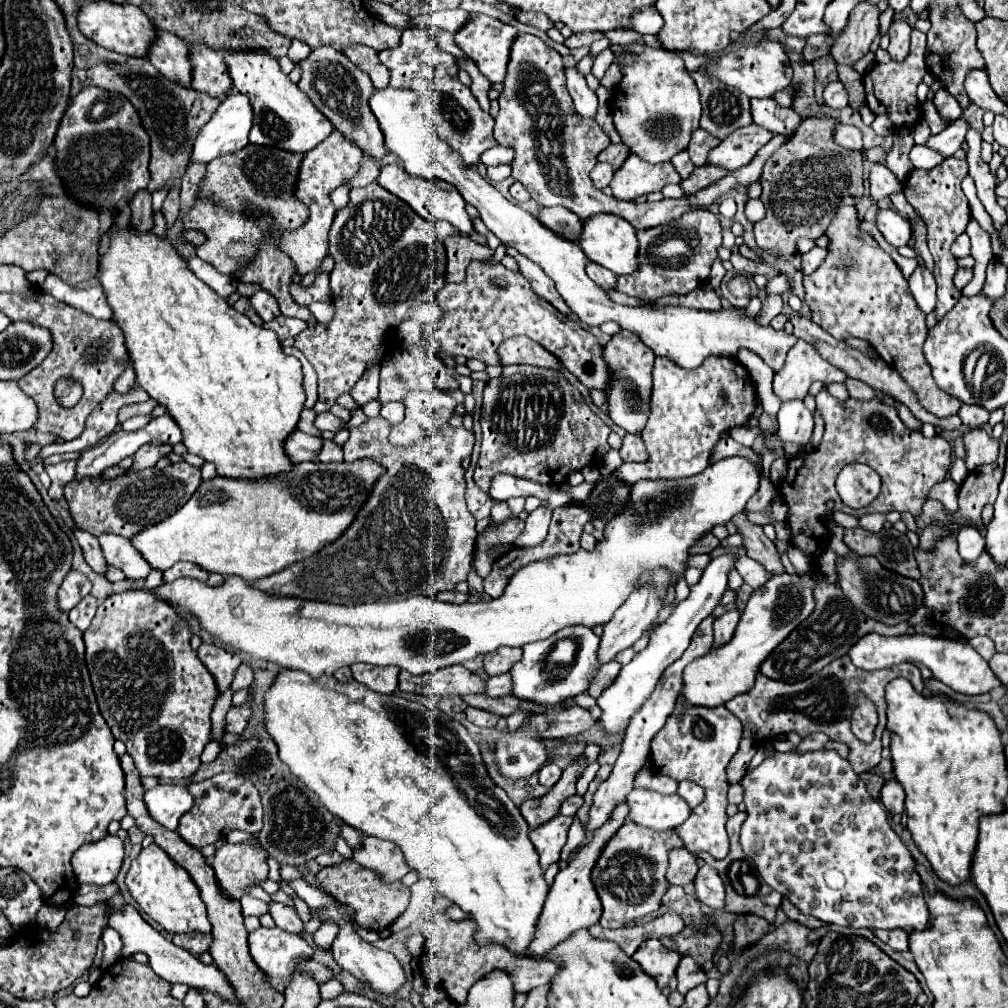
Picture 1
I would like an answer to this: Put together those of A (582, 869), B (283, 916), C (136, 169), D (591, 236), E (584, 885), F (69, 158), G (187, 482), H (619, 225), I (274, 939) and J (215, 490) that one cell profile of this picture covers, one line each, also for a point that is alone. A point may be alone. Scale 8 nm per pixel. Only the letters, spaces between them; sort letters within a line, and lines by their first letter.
A E
B
C F
D H
G
I
J

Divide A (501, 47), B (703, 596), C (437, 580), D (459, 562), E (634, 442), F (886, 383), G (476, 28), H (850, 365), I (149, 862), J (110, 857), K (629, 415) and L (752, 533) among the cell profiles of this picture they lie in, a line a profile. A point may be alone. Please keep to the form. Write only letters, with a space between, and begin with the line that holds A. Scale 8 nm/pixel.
A G
B
C D
E
F H
I
J
K
L

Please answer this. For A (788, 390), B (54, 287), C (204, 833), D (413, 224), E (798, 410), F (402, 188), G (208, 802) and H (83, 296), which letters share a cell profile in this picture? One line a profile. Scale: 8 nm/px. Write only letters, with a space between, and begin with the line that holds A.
A
B H
C G
D
E
F

